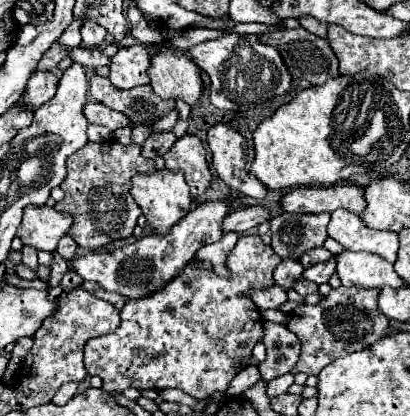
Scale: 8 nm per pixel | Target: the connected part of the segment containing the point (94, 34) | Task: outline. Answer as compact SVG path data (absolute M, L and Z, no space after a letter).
M84 21L82 25L82 43L84 47L98 47L104 43L106 29L94 25L94 21Z

